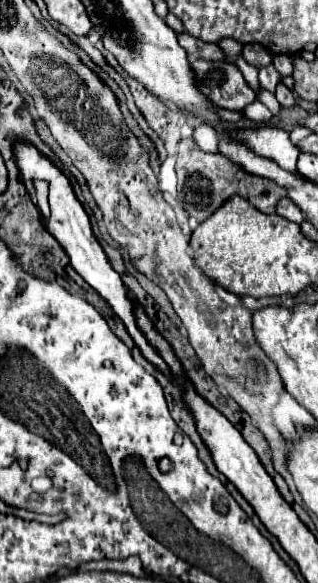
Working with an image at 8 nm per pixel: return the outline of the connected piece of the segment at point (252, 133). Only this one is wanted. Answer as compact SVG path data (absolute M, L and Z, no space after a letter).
M259 128L259 130L239 130L241 140L245 140L255 154L273 158L285 170L297 170L299 150L289 140L289 134L281 128Z

